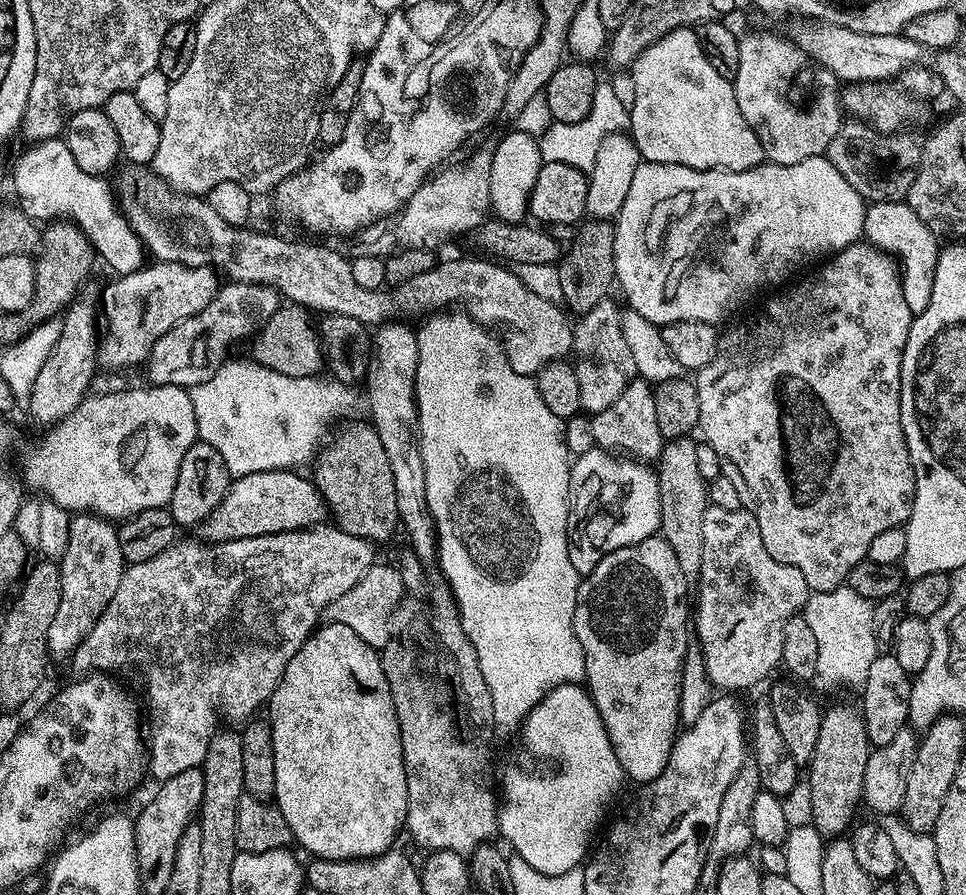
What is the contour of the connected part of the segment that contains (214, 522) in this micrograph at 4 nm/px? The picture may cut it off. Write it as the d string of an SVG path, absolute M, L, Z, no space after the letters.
M279 468L258 474L235 477L228 485L228 492L216 507L198 526L199 539L213 544L226 540L241 540L279 532L293 532L299 528L314 528L325 523L329 515L315 483L296 470Z

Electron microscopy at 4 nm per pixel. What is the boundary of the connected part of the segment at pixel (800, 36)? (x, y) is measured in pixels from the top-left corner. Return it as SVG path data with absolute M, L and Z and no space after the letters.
M814 22L812 26L806 26L796 34L796 41L802 50L806 50L812 58L820 65L826 66L841 83L875 83L884 82L893 79L894 75L901 75L911 67L923 63L924 56L927 56L928 50L913 39L906 38L903 33L894 35L884 34L862 34L861 32L842 27L840 24Z

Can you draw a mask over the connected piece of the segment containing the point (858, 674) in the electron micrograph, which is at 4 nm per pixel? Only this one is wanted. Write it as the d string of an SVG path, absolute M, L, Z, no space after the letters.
M841 586L829 592L812 592L803 616L810 622L810 630L818 641L817 677L832 684L845 684L848 688L863 689L866 674L878 655L872 625L873 601L867 600L850 587Z

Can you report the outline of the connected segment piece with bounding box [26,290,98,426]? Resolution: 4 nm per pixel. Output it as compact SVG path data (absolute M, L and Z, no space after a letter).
M87 290L81 291L68 305L60 321L60 333L54 348L46 357L42 370L34 382L34 390L26 401L28 412L40 424L51 426L80 405L89 391L92 371L98 368L98 296Z

